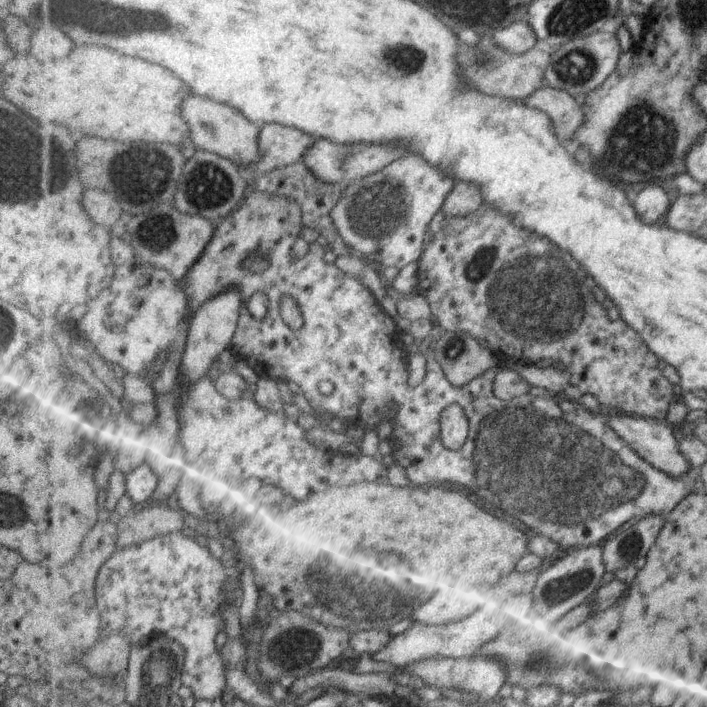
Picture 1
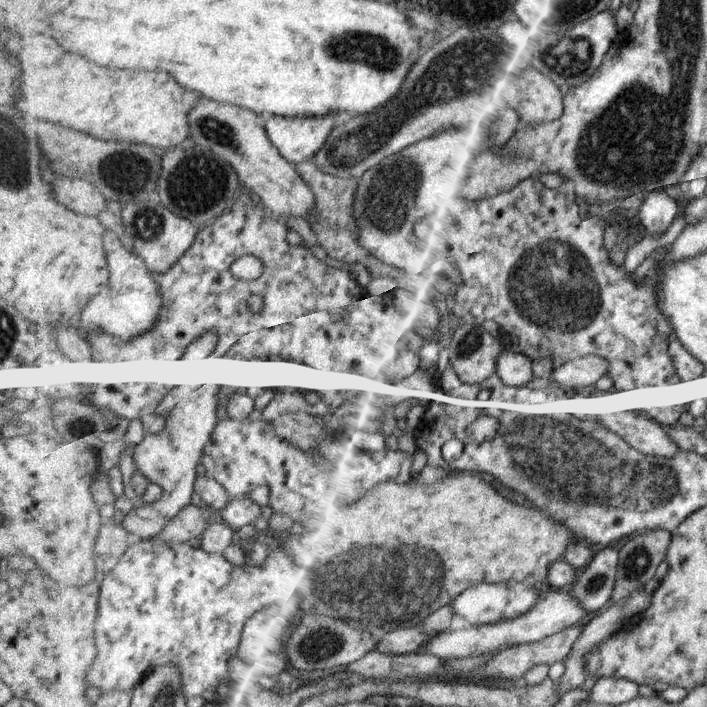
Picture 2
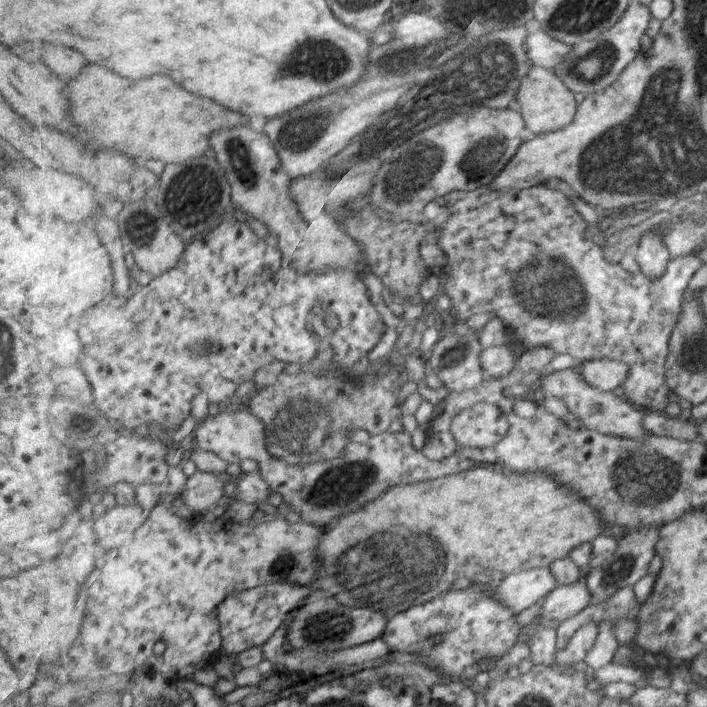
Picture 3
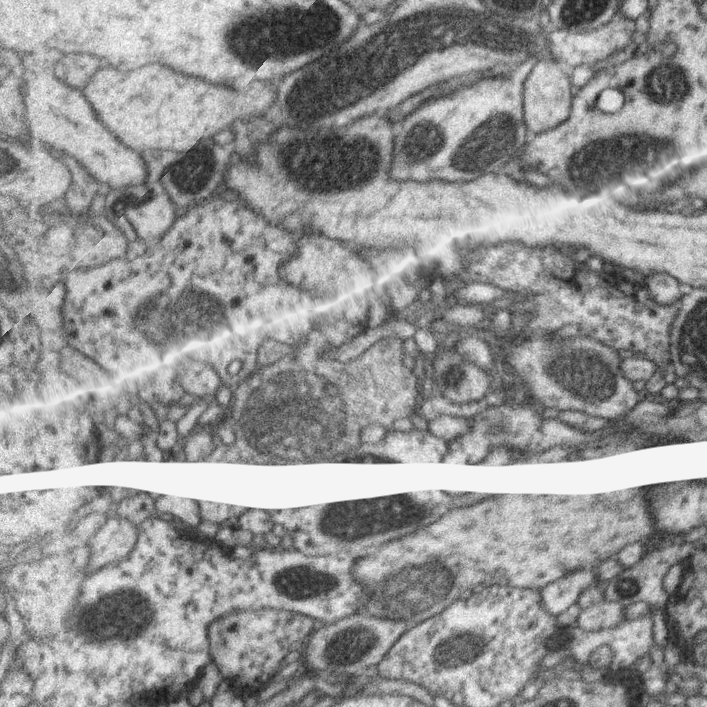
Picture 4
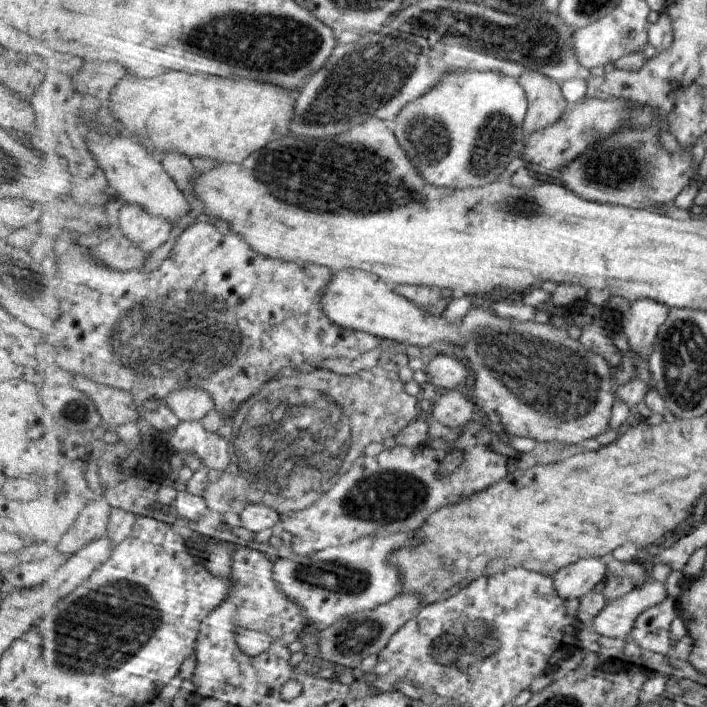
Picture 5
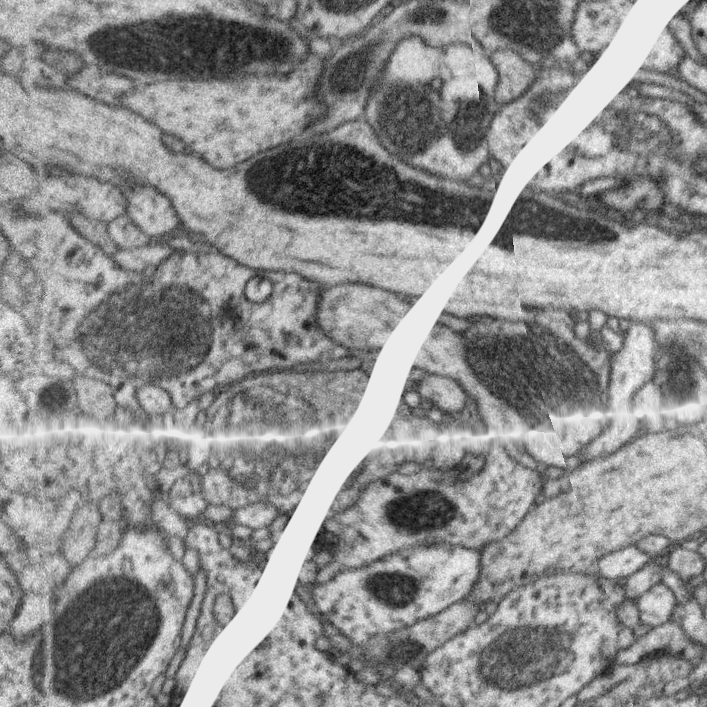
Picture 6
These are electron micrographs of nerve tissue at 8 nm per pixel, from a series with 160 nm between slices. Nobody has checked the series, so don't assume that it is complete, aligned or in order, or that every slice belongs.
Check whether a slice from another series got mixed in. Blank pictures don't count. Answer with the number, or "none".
none

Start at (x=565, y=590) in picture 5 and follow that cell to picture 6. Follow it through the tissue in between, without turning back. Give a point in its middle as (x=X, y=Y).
(x=626, y=562)

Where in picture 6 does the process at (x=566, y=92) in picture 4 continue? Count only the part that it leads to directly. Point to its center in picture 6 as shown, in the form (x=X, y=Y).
(x=517, y=73)

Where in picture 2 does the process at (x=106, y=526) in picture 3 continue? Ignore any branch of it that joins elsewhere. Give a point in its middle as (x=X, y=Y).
(x=170, y=460)

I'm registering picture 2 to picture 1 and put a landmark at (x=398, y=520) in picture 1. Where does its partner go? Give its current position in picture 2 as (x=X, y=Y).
(x=412, y=518)

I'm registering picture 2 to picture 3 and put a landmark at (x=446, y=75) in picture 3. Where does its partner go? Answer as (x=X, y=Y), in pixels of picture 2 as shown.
(x=435, y=72)

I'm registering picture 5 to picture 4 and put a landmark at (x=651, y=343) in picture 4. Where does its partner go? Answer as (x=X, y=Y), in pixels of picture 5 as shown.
(x=628, y=361)

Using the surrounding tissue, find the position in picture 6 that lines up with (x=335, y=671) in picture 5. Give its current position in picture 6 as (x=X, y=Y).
(x=361, y=686)

